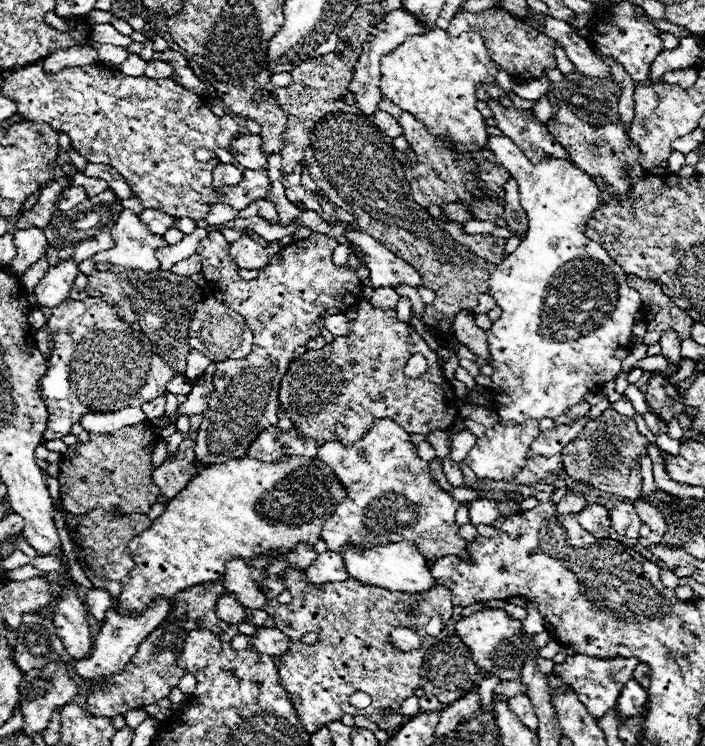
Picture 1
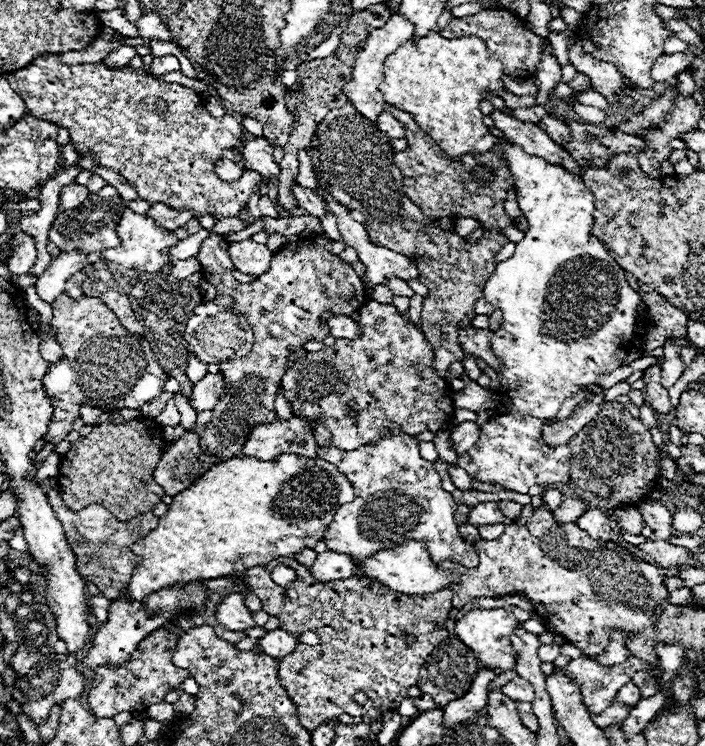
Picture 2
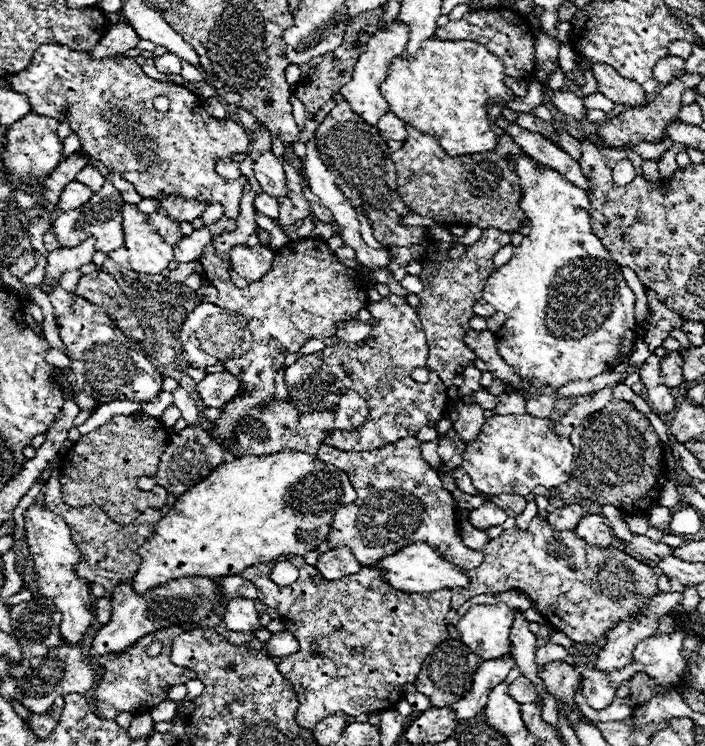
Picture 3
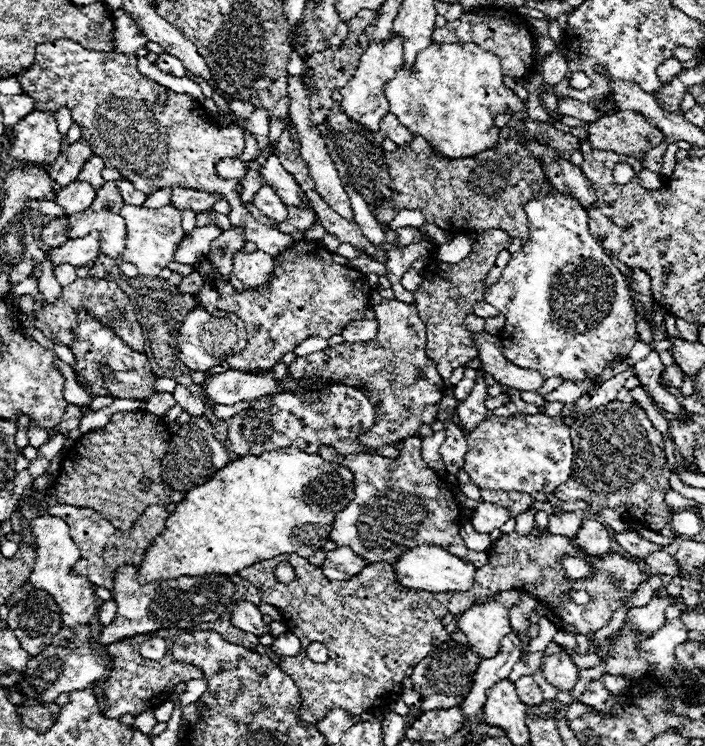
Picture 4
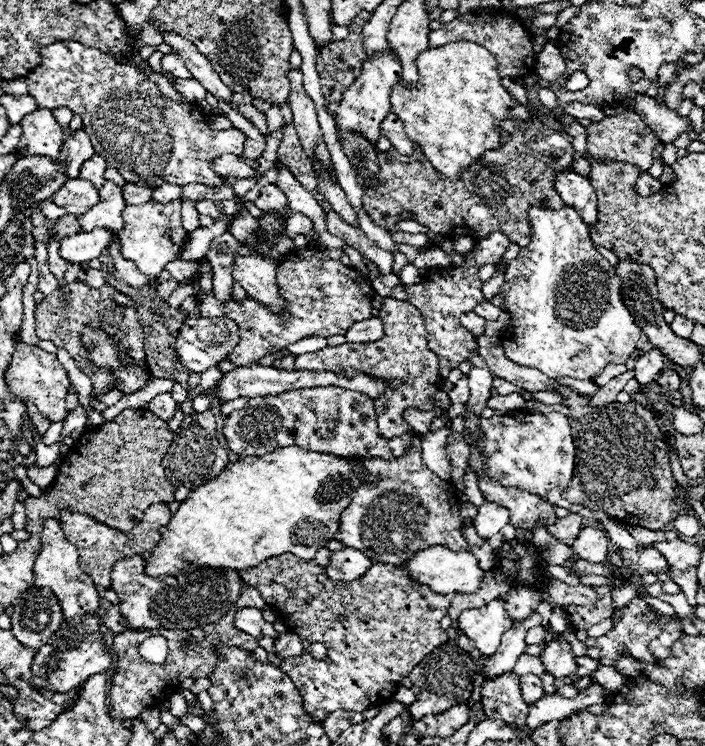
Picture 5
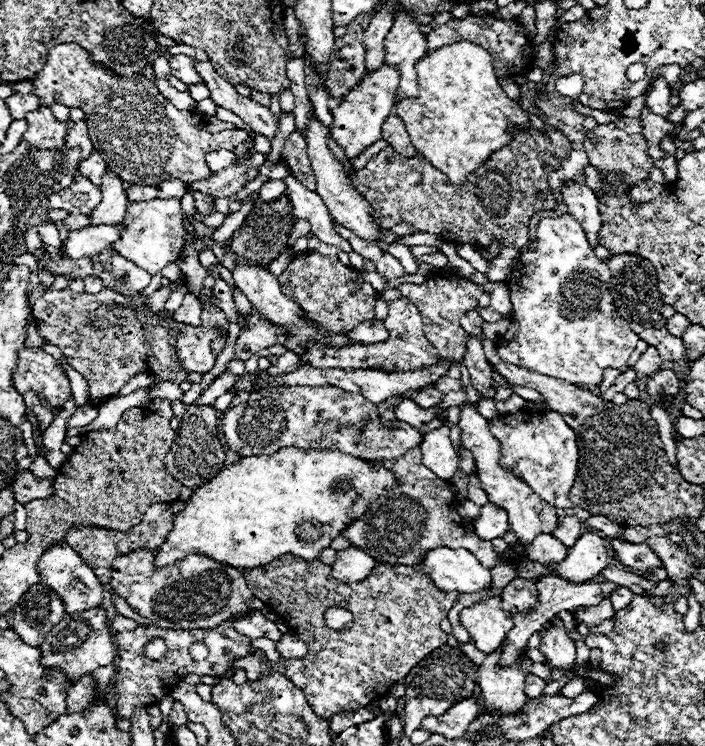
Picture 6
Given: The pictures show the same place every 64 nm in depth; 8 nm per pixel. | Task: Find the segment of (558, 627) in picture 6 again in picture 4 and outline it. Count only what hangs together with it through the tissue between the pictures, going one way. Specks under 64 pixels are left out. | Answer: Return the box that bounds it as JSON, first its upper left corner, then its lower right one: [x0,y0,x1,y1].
[542,654,578,690]

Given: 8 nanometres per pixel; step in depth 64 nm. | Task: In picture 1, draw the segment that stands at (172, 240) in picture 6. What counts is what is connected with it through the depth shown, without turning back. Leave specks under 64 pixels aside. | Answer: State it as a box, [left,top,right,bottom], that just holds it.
[94,210,166,270]

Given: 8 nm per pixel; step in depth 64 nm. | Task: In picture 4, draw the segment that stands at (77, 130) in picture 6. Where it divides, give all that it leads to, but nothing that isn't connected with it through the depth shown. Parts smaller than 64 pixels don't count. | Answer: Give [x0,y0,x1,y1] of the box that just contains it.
[48,138,92,196]

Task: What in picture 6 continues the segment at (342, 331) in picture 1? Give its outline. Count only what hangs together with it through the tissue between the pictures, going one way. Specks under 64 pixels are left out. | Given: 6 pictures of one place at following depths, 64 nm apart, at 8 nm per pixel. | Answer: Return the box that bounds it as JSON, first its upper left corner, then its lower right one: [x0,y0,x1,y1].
[348,318,388,344]

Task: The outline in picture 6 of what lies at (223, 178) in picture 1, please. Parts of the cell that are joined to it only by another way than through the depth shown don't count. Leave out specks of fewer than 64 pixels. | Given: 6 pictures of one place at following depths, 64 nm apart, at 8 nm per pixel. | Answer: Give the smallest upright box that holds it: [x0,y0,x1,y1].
[206,150,236,172]

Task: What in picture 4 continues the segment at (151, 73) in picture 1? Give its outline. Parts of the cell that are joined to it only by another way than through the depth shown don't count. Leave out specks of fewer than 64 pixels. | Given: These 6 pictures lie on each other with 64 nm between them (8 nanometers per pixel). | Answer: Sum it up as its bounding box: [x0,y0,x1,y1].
[156,52,186,78]

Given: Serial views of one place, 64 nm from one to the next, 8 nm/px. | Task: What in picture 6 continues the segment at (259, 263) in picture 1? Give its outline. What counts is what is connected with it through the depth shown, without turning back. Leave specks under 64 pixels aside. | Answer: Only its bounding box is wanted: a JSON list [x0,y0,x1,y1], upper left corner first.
[232,262,352,356]

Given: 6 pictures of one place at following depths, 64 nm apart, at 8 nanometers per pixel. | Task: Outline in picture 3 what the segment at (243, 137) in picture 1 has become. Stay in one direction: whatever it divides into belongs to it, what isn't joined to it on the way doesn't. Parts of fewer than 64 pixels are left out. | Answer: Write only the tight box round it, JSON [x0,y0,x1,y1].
[252,150,286,196]

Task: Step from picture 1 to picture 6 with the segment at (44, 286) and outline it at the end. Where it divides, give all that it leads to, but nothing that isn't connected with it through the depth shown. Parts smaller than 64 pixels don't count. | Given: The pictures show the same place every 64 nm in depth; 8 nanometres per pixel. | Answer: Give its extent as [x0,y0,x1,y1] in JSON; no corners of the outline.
[62,224,124,260]

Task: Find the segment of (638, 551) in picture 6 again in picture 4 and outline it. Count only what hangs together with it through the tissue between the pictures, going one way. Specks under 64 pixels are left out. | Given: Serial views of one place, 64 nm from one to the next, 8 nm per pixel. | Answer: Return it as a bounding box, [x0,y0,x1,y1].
[644,552,682,576]

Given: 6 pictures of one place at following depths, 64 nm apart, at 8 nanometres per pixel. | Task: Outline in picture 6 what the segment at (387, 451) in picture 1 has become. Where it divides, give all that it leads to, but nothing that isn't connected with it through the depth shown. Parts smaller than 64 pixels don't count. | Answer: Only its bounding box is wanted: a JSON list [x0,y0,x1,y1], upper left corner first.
[342,446,498,568]

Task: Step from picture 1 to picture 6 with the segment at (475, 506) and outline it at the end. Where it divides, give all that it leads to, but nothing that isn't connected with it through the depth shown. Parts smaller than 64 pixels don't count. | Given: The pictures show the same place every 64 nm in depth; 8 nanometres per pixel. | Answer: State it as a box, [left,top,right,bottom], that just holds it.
[474,504,508,540]

